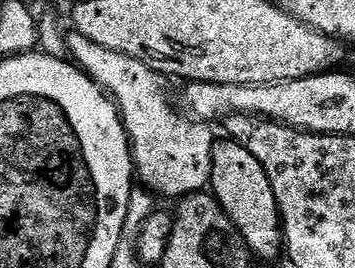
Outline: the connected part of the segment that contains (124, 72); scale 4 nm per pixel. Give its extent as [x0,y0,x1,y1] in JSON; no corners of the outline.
[68,32,214,200]

